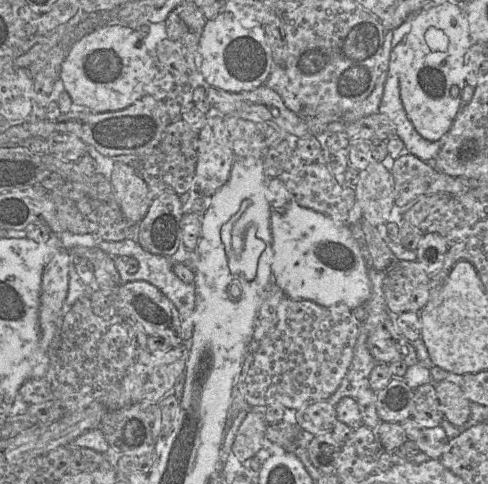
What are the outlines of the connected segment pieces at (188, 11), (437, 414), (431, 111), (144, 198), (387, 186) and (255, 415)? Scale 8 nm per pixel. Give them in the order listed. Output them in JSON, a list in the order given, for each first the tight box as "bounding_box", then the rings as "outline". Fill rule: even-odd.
[{"bounding_box":[165,1,207,109],"outline":[[[192,1],[177,6],[165,20],[167,38],[176,43],[189,69],[190,91],[184,91],[184,109],[192,103],[193,90],[207,85],[199,71],[198,45],[206,23],[201,9]]]},{"bounding_box":[412,384,444,426],"outline":[[[423,384],[414,389],[412,418],[426,426],[440,426],[444,419],[436,395],[435,384]]]},{"bounding_box":[397,2,472,142],"outline":[[[454,2],[425,7],[413,15],[405,51],[397,57],[400,97],[415,130],[430,142],[448,133],[462,107],[464,55],[472,43],[464,8]]]},{"bounding_box":[109,162,154,225],"outline":[[[122,162],[114,163],[109,180],[123,215],[138,225],[154,198],[148,185],[139,172]]]},{"bounding_box":[355,162,394,227],"outline":[[[372,162],[359,171],[355,194],[362,216],[370,224],[376,227],[389,221],[394,206],[394,180],[382,163]]]},{"bounding_box":[231,408,267,463],"outline":[[[263,408],[247,410],[231,446],[231,452],[241,463],[254,457],[262,448],[267,426]]]}]

